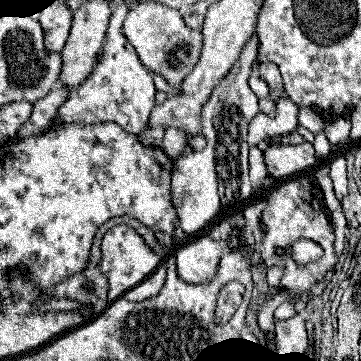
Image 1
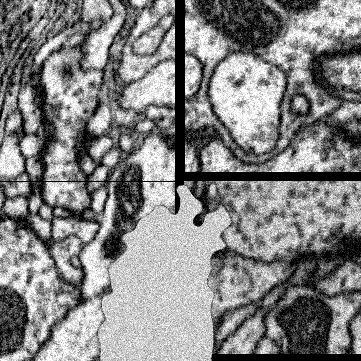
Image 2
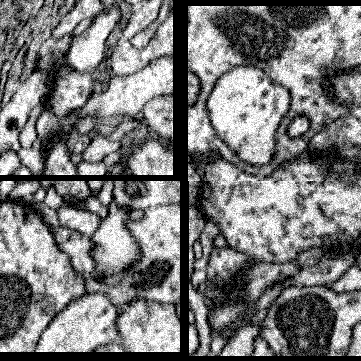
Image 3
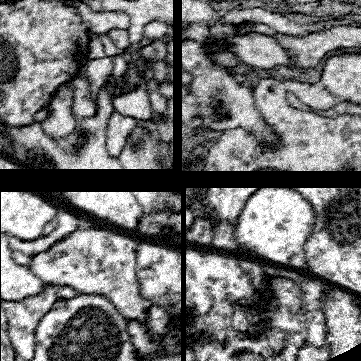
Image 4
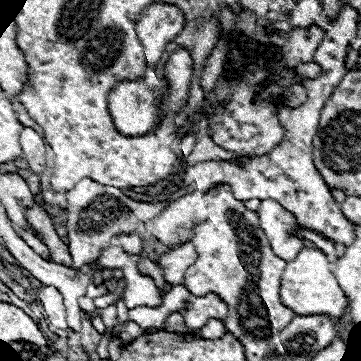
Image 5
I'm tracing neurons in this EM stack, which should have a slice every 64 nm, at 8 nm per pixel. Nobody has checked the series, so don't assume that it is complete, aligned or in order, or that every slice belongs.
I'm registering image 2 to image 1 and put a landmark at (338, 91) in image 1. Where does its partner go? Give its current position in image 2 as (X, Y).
(4, 247)

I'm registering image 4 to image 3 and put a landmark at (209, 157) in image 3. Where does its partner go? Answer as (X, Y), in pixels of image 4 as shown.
(214, 211)

